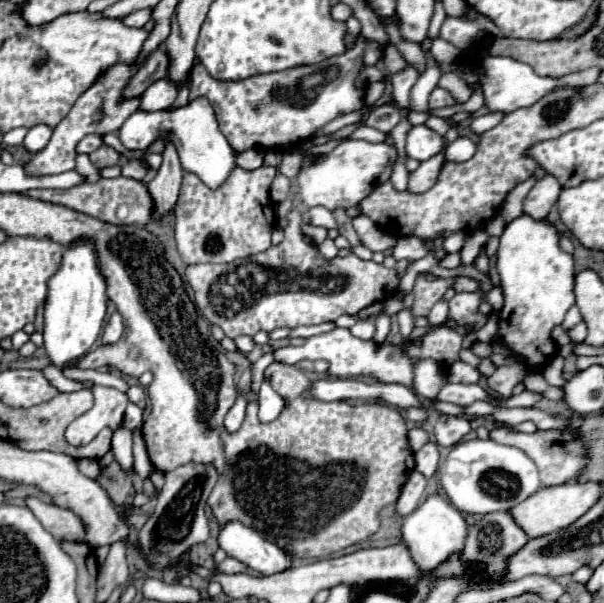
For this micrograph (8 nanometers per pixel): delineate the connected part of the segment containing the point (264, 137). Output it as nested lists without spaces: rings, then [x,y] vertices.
[[[359,36],[357,46],[317,66],[297,66],[283,72],[259,74],[241,82],[213,80],[203,64],[195,64],[191,72],[189,102],[205,96],[215,110],[221,132],[235,152],[251,148],[291,150],[299,142],[311,138],[337,116],[361,110],[365,106],[367,84],[359,80],[365,42]]]

